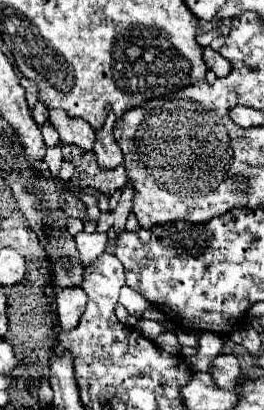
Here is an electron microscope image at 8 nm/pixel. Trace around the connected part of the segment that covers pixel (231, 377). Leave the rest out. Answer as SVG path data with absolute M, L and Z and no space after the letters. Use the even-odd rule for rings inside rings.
M220 354L214 358L214 370L212 370L212 378L214 382L224 388L224 390L236 390L240 378L244 376L240 362L236 356L232 354Z

